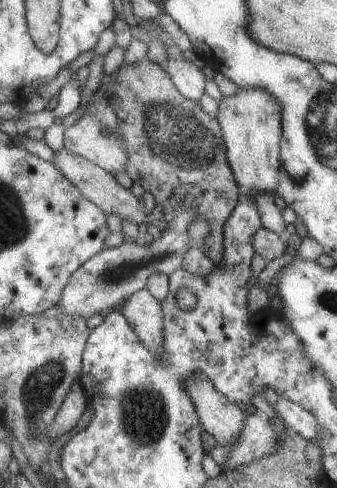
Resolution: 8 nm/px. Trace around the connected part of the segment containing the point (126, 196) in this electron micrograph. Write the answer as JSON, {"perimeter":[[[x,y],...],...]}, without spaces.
{"perimeter":[[[61,149],[57,152],[57,159],[55,159],[57,167],[61,168],[61,171],[65,172],[65,175],[69,176],[69,179],[73,183],[77,184],[77,187],[81,188],[81,191],[84,192],[90,200],[93,200],[97,205],[100,205],[104,210],[110,215],[119,215],[123,221],[125,219],[132,220],[134,223],[137,223],[143,229],[149,222],[149,213],[145,211],[147,205],[141,197],[135,195],[131,188],[125,188],[119,179],[115,177],[112,173],[109,173],[106,169],[99,167],[93,161],[85,159],[75,153],[71,153],[69,149]]]}

